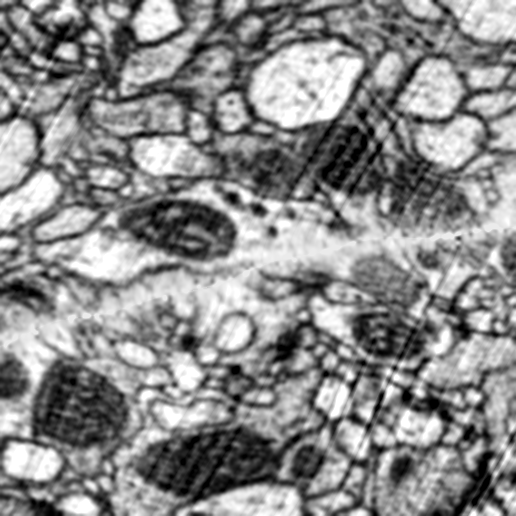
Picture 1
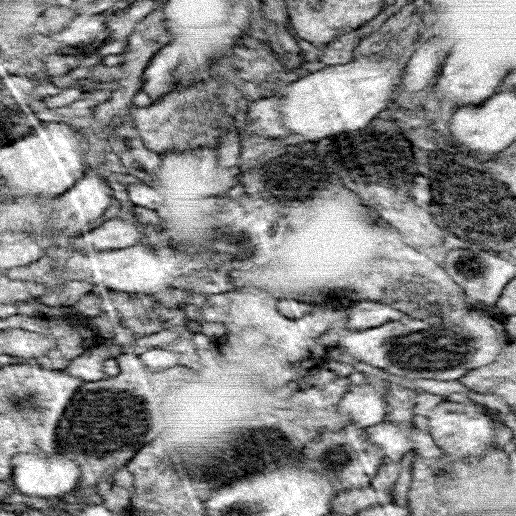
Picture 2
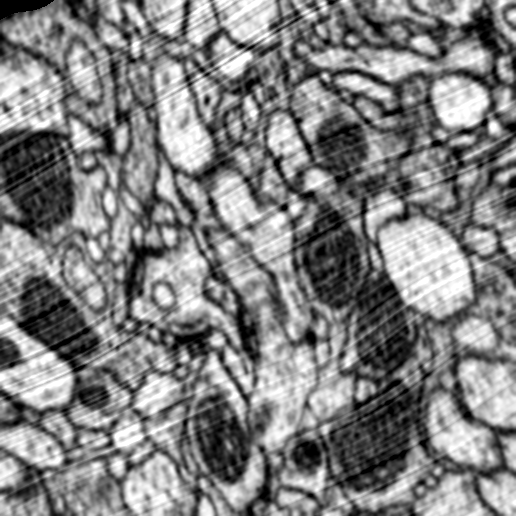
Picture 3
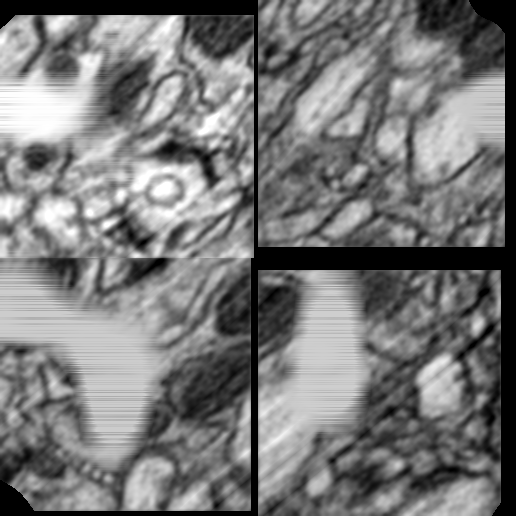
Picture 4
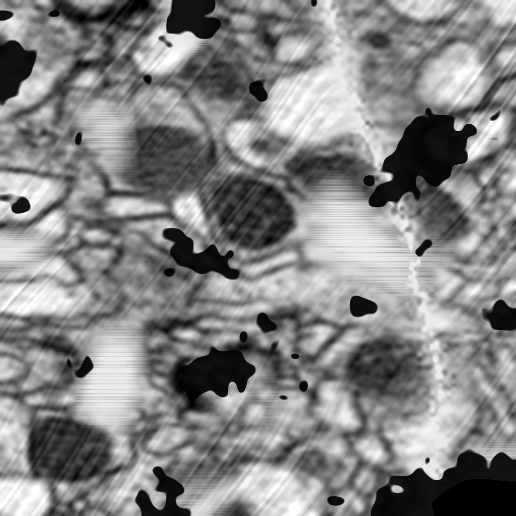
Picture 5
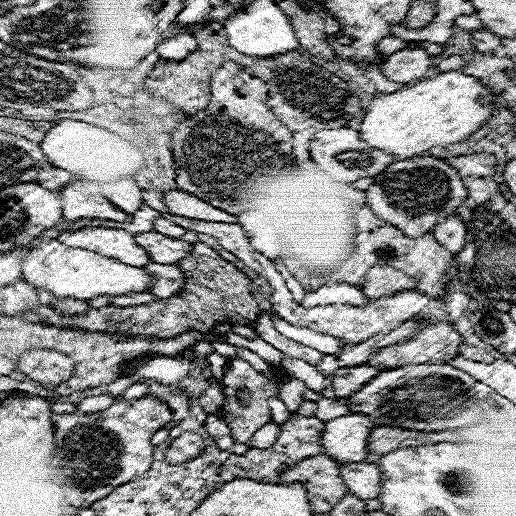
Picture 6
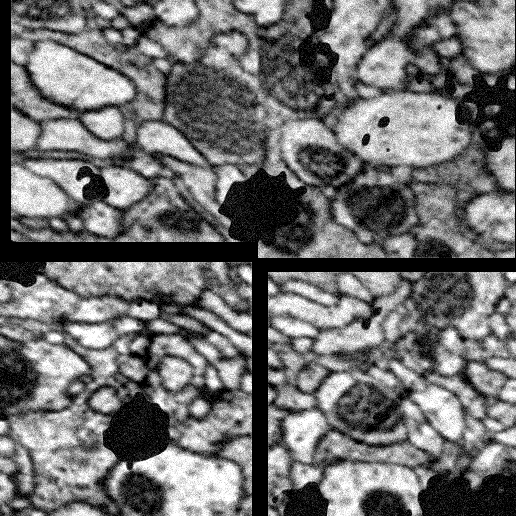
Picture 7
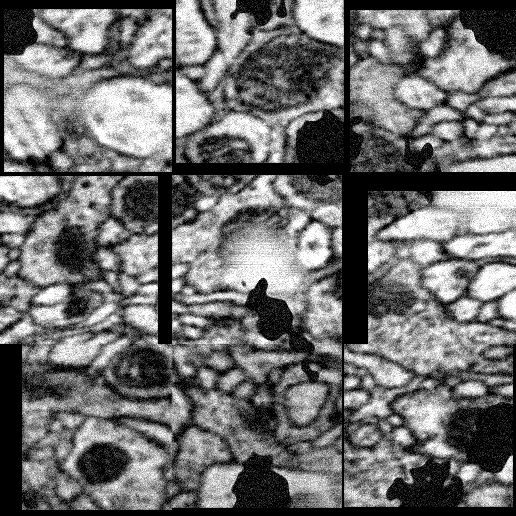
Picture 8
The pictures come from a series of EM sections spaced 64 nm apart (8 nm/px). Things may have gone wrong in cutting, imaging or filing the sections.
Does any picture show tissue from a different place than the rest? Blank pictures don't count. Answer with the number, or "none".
none

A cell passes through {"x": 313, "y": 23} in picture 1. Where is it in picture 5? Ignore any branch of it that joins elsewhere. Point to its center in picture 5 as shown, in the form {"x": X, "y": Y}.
{"x": 288, "y": 49}

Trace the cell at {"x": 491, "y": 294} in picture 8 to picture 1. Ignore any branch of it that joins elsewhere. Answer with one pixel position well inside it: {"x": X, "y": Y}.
{"x": 71, "y": 221}

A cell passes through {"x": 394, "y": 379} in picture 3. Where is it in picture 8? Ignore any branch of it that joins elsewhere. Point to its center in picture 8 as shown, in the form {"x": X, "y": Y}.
{"x": 57, "y": 248}

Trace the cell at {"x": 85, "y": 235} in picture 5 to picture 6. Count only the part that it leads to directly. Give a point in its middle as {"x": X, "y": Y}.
{"x": 164, "y": 226}

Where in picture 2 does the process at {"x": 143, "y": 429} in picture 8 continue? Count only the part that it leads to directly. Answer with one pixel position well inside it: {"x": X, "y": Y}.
{"x": 396, "y": 441}

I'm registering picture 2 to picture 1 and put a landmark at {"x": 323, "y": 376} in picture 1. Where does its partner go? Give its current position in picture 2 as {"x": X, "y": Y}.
{"x": 349, "y": 393}

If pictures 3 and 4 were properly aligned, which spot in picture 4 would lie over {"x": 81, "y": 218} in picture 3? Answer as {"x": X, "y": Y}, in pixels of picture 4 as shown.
{"x": 212, "y": 75}

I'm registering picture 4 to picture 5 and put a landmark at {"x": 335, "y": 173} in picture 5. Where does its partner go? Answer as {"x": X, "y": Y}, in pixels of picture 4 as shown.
{"x": 221, "y": 391}

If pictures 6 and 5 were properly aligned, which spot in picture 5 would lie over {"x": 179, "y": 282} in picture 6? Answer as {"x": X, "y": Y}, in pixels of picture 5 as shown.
{"x": 104, "y": 298}

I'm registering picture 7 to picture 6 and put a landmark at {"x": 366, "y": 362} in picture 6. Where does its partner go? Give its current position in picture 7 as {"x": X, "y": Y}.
{"x": 326, "y": 358}

